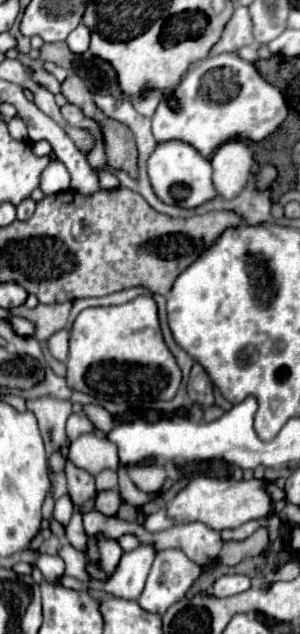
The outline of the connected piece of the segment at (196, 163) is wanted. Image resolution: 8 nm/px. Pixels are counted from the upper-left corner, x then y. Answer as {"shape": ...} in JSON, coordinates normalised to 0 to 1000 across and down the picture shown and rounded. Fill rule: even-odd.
{"shape":[[[557,222],[530,226],[523,235],[497,248],[497,282],[510,292],[517,308],[557,323],[597,323],[617,330],[650,330],[683,317],[723,311],[710,285],[703,285],[703,257],[697,251],[670,248],[637,229],[610,222]]]}

